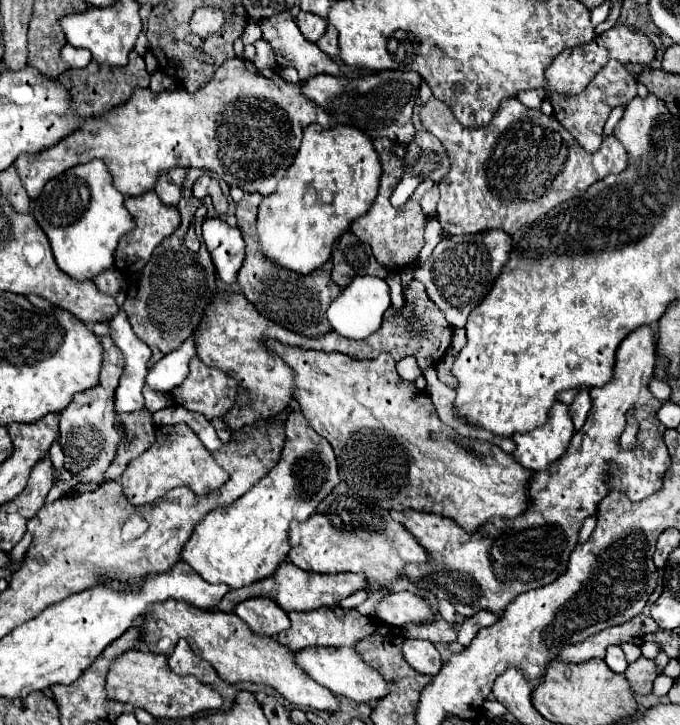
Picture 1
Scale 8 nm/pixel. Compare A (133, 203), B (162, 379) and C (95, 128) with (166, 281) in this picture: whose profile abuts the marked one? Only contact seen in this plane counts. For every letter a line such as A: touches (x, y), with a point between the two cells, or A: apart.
A: touches (158, 244)
B: touches (169, 352)
C: touches (199, 168)

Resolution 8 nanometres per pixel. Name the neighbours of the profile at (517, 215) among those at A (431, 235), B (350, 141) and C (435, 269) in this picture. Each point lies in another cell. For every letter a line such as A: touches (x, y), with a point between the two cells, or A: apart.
A: touches (440, 225)
B: apart
C: touches (481, 232)

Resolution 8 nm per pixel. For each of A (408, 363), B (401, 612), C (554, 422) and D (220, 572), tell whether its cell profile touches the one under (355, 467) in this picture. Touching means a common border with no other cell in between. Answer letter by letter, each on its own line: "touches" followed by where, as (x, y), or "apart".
A: touches (401, 376)
B: apart
C: touches (520, 463)
D: touches (323, 437)

